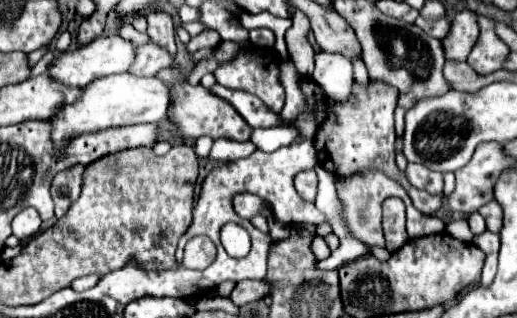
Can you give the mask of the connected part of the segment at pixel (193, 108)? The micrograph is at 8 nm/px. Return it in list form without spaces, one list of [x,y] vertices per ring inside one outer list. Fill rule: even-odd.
[[[167,67],[161,69],[157,75],[157,79],[161,79],[169,89],[171,89],[171,97],[169,97],[169,109],[173,113],[175,129],[169,131],[169,137],[179,137],[179,139],[199,139],[203,135],[211,137],[211,139],[235,139],[235,141],[249,141],[251,137],[251,127],[245,123],[245,119],[233,109],[233,105],[225,103],[221,97],[213,95],[213,91],[209,93],[209,89],[191,89],[191,85],[185,83],[185,79],[181,77],[177,67]]]

